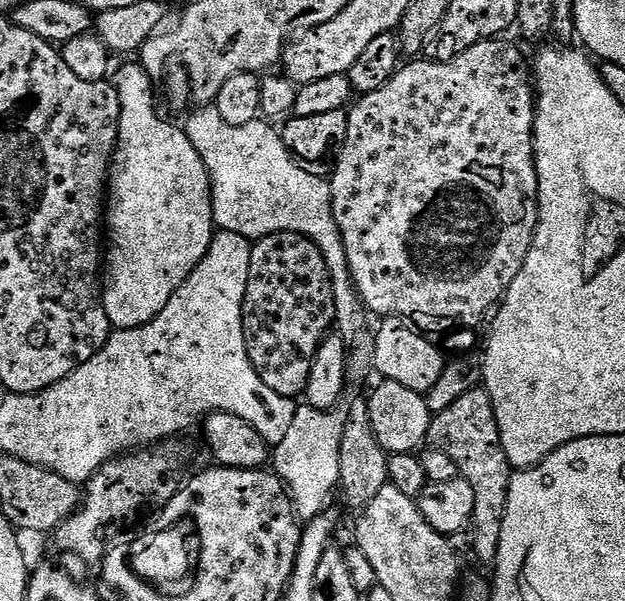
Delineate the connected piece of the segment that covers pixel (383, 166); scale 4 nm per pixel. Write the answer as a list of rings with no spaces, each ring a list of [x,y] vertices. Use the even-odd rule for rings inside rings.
[[[506,39],[476,43],[451,61],[411,60],[414,62],[411,65],[403,64],[392,79],[380,87],[380,91],[361,94],[349,106],[346,115],[348,135],[334,171],[328,178],[336,227],[340,227],[354,288],[362,296],[362,302],[371,314],[379,313],[382,319],[401,317],[426,335],[446,333],[449,329],[476,328],[485,319],[486,312],[488,317],[506,296],[508,287],[512,287],[512,279],[520,275],[520,267],[524,267],[524,259],[528,259],[528,251],[534,242],[534,232],[538,226],[538,175],[534,162],[536,86],[528,57],[526,61],[525,55],[512,42],[502,40]]]

